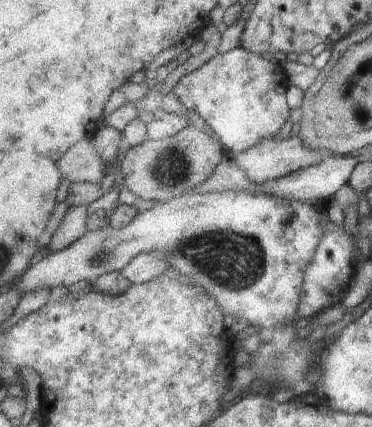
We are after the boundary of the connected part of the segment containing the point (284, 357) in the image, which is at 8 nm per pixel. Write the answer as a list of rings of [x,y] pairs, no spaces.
[[[251,186],[251,188],[243,191],[223,191],[222,193],[216,192],[206,192],[199,193],[197,191],[191,191],[185,193],[183,196],[173,197],[170,201],[165,203],[157,203],[155,206],[144,213],[141,214],[128,226],[123,228],[117,228],[113,225],[109,225],[104,229],[97,229],[96,231],[90,230],[85,236],[82,236],[77,242],[74,242],[67,250],[55,251],[50,255],[41,259],[37,264],[31,266],[31,268],[18,280],[17,284],[20,286],[20,290],[24,295],[29,293],[35,293],[40,289],[44,288],[57,288],[57,286],[67,286],[71,288],[73,285],[83,281],[94,282],[99,276],[107,274],[107,272],[122,272],[131,264],[140,254],[151,254],[153,251],[161,251],[170,262],[170,265],[176,269],[180,269],[182,274],[187,274],[186,276],[195,276],[199,280],[199,284],[203,284],[205,288],[209,288],[217,300],[221,300],[221,304],[227,308],[229,314],[239,314],[241,318],[247,318],[249,322],[257,324],[257,326],[262,328],[261,334],[266,338],[265,350],[261,353],[256,353],[252,355],[252,360],[248,365],[249,368],[253,368],[255,374],[261,370],[261,378],[263,382],[267,384],[272,384],[275,382],[274,378],[278,381],[284,382],[286,385],[293,390],[295,396],[303,395],[305,393],[313,393],[315,390],[315,382],[311,377],[313,371],[316,370],[316,363],[311,363],[311,358],[318,360],[320,352],[317,353],[313,350],[312,342],[307,344],[307,342],[299,342],[298,328],[293,326],[293,322],[298,321],[301,318],[300,315],[300,302],[302,299],[302,294],[304,291],[304,284],[306,279],[306,272],[308,271],[308,266],[312,263],[313,257],[316,255],[320,244],[324,241],[324,236],[331,222],[330,211],[329,211],[329,200],[323,201],[296,201],[287,200],[279,198],[275,195],[270,195],[263,193],[259,186]]]

